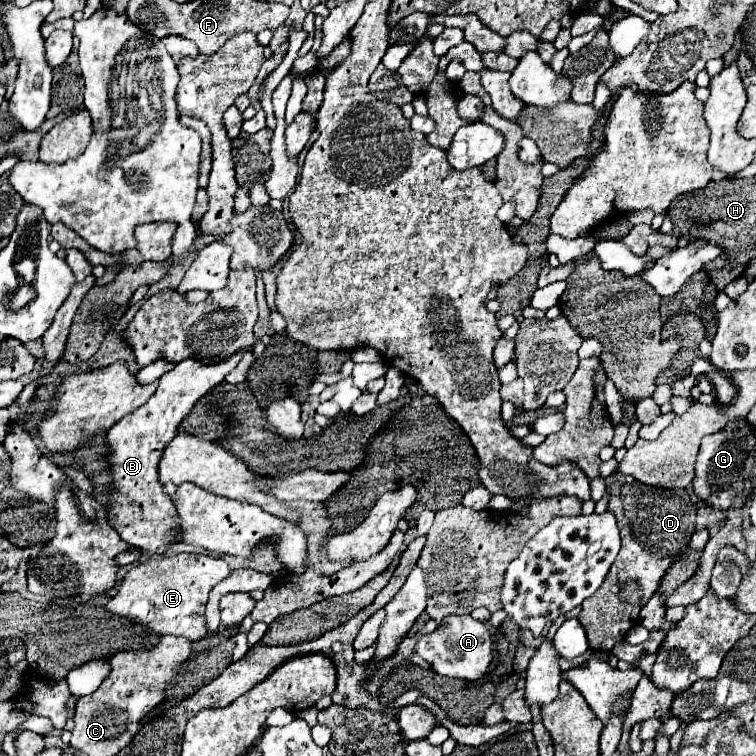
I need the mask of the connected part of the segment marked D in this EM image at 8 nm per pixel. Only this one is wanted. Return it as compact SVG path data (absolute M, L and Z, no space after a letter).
M631 476L603 478L609 494L607 510L615 514L621 530L621 550L609 568L599 590L581 604L577 620L585 628L593 650L609 652L623 640L629 628L639 620L639 610L655 594L665 570L681 554L687 552L687 542L695 532L695 506L685 490L663 490L637 482Z

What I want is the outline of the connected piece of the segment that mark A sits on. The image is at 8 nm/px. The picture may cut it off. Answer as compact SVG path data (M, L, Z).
M503 610L493 612L487 620L475 620L471 616L457 616L451 614L443 618L443 622L429 634L421 634L417 638L415 652L429 662L431 670L441 676L449 678L463 678L463 680L479 680L485 676L489 664L493 662L493 640L489 634L489 624L501 624L505 618Z

